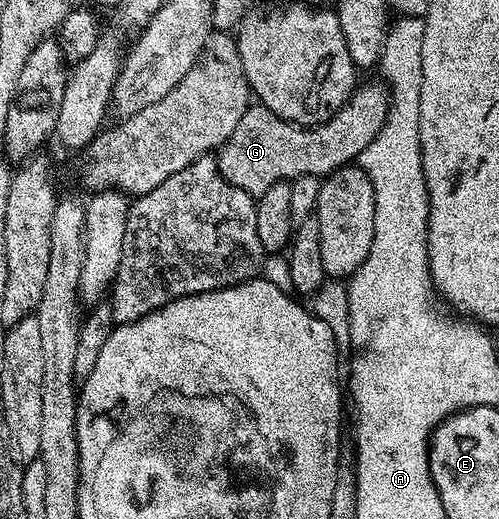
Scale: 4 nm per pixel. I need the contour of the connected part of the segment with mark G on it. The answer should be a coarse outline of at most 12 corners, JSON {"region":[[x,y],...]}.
{"region":[[360,83],[323,124],[249,106],[218,149],[228,184],[325,177],[379,133],[389,92]]}

